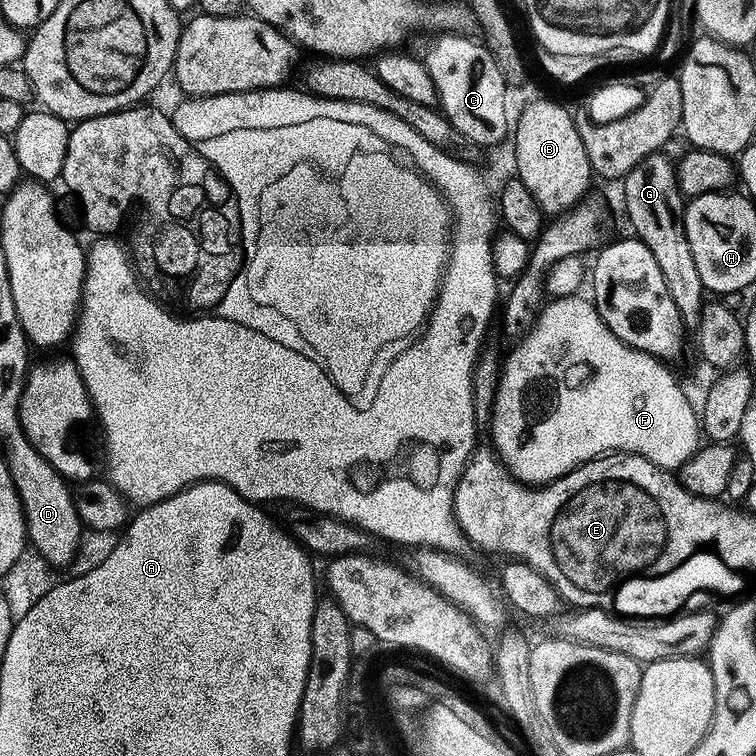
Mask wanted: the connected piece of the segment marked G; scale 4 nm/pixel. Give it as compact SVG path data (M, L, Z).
M658 151L642 158L642 162L624 176L624 216L636 231L633 232L635 239L641 240L646 250L654 254L654 262L658 262L658 270L662 270L662 278L666 278L666 290L670 290L670 298L674 298L674 306L678 306L680 321L685 329L695 330L702 306L706 303L706 289L702 278L698 278L698 266L694 254L690 254L690 242L686 242L686 198L680 193L676 181L676 165L664 155L663 151Z

